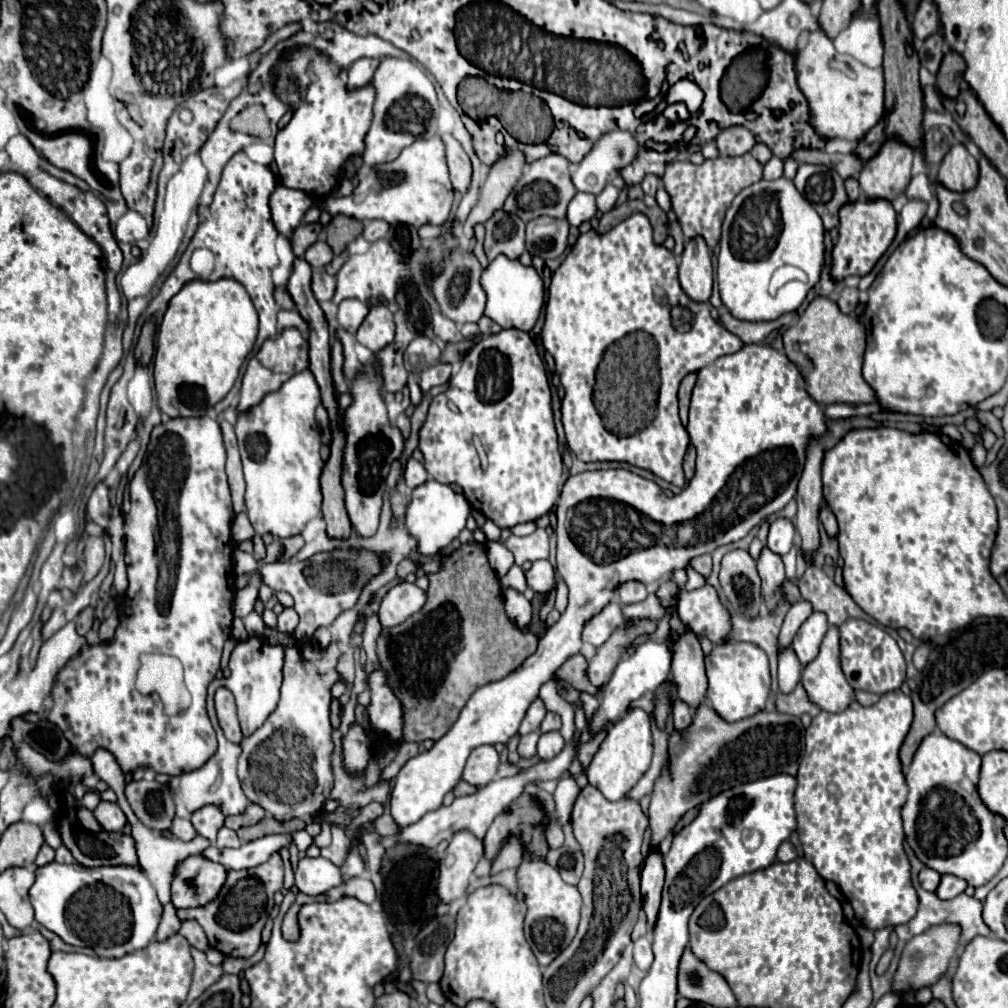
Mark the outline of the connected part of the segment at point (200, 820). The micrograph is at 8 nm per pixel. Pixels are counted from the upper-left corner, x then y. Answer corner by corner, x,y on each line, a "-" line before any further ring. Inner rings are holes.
208,804
200,810
196,810
192,814
192,824
196,828
196,832
204,838
208,838
210,842
216,840
216,832
224,826
224,814
218,806
214,804

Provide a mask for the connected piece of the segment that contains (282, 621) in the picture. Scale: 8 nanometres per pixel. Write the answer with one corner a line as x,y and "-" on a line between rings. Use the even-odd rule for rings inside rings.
284,608
282,614
278,616
278,630
286,632
286,634
292,634
296,626
298,626
298,614
296,614
296,610
294,608

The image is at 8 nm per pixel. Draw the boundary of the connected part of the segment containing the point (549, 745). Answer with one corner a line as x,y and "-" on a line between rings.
546,732
546,734
540,734
540,740
538,740
538,756
542,760
550,760
554,758
560,750
564,748
564,738
560,736
560,732

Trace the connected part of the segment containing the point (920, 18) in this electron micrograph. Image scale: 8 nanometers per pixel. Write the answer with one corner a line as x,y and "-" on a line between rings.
920,2
918,10
916,10
916,18
914,18
914,36
918,40
926,40
928,36
932,36
938,30
938,10
932,2

